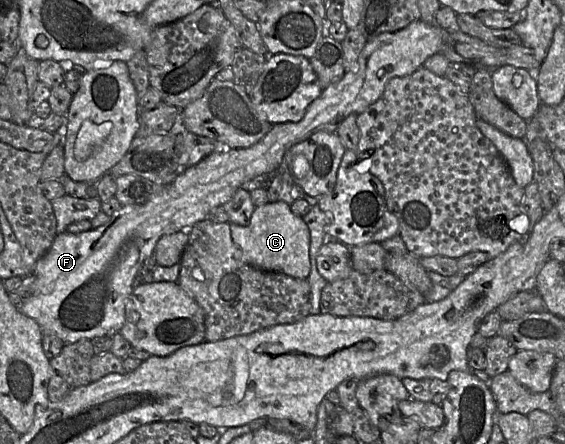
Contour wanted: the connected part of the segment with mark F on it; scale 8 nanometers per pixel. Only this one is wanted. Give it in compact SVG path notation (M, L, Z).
M423 20L410 23L405 28L386 32L367 41L355 67L346 71L337 82L324 87L320 96L307 108L298 122L275 124L256 144L248 148L219 148L196 165L186 169L172 182L158 187L151 199L142 205L125 205L115 212L108 222L96 229L79 234L59 233L50 249L35 264L31 274L35 276L34 292L22 309L33 318L42 332L52 333L64 343L81 339L92 340L104 335L119 333L125 323L125 302L134 289L134 280L142 263L151 255L158 240L167 234L188 231L196 223L208 219L210 211L228 202L236 191L248 181L278 170L284 155L292 146L308 139L317 131L336 132L340 122L350 114L358 114L373 104L383 93L386 84L395 77L409 75L423 66L430 56L441 52L449 32L436 24Z

